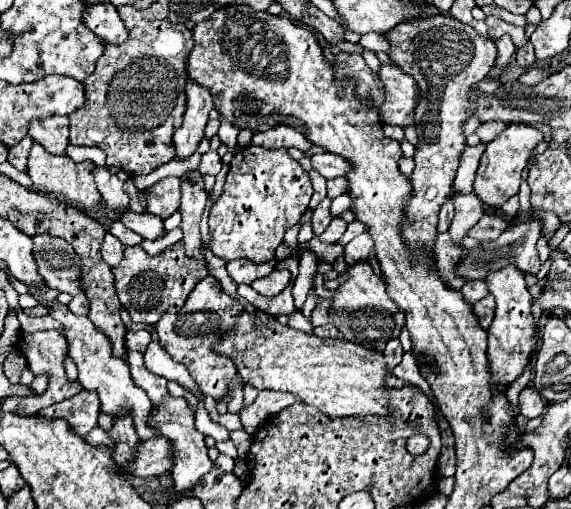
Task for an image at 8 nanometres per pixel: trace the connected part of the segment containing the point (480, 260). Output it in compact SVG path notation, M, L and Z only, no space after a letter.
M530 219L528 223L514 223L508 225L508 229L494 241L484 241L480 243L480 247L476 249L464 249L458 263L456 263L456 275L462 277L466 283L468 281L484 281L486 273L498 271L506 265L514 265L518 267L518 271L522 273L538 273L540 271L540 259L538 259L538 251L536 251L536 241L542 235L542 223L538 219Z

